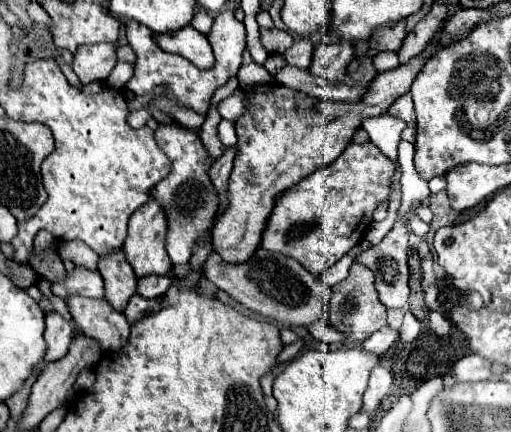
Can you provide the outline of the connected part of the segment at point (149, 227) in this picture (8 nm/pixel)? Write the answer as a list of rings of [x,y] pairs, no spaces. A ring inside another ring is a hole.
[[[151,196],[149,202],[145,202],[139,210],[135,210],[135,214],[129,218],[129,236],[123,244],[127,262],[133,266],[139,278],[149,274],[167,274],[171,270],[169,256],[165,254],[165,234],[167,234],[165,212],[157,206],[157,200]]]

